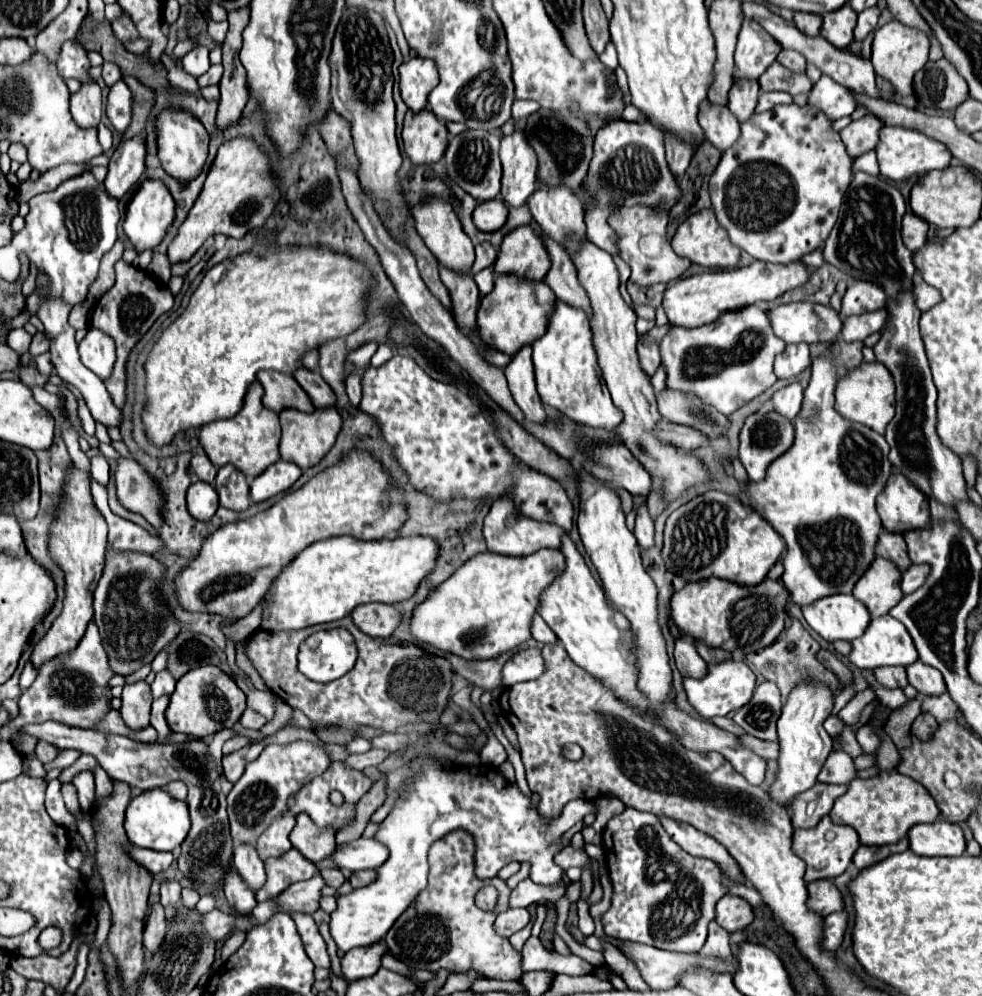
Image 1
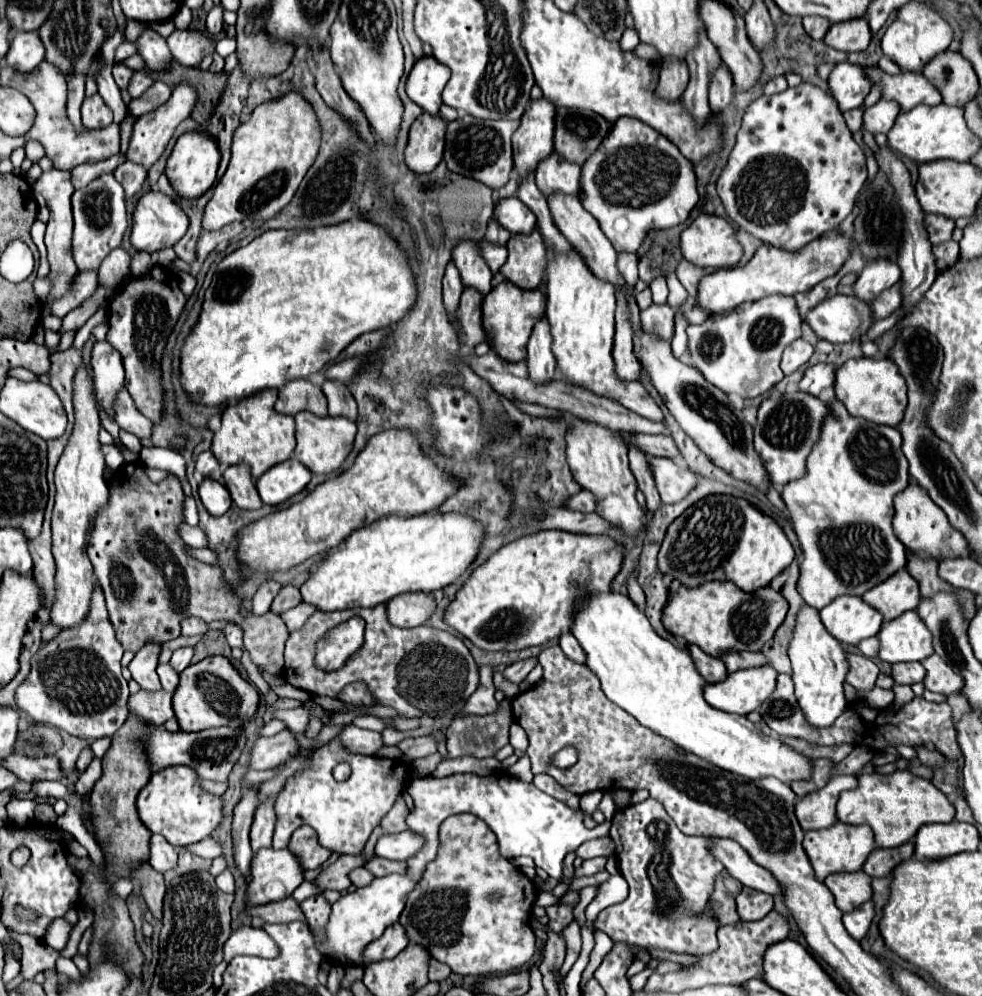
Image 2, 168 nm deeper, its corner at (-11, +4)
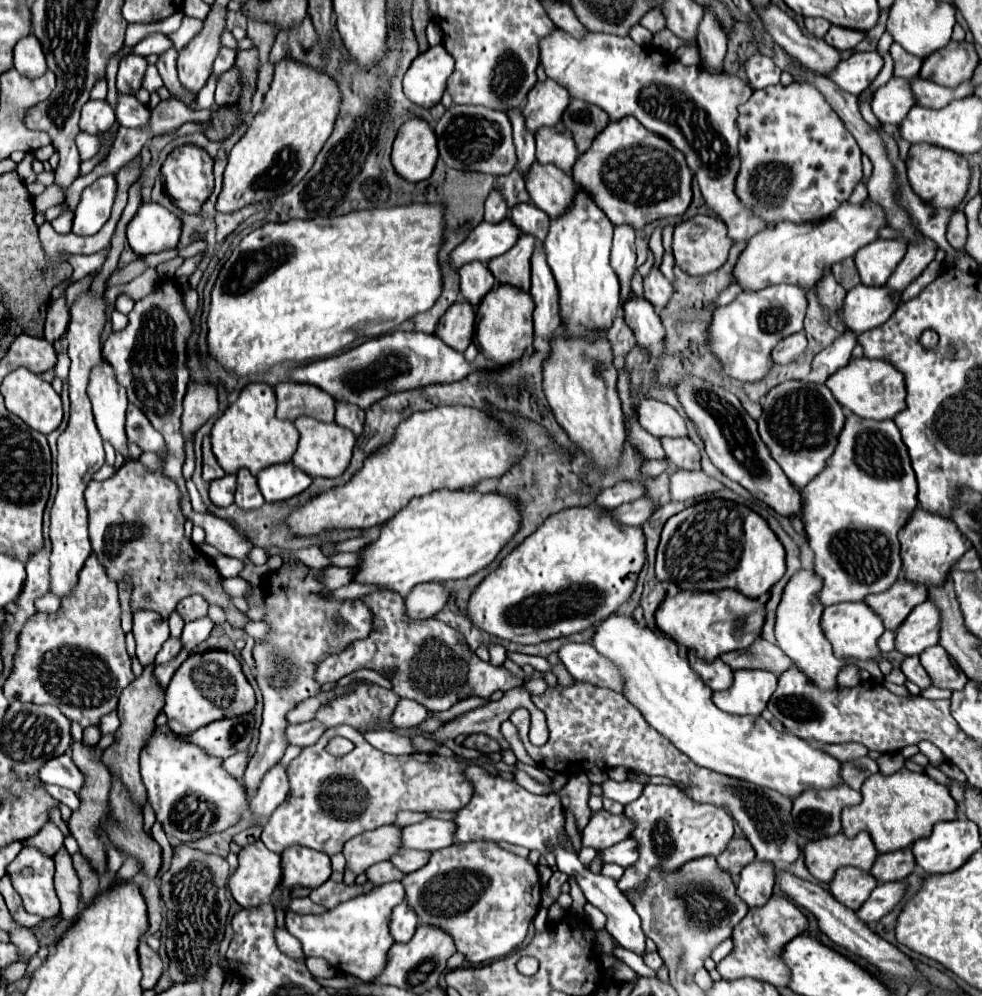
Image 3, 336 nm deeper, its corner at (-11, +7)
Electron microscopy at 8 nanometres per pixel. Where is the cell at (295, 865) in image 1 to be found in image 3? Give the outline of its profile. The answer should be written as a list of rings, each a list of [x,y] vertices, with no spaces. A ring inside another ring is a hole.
[[[262,840],[248,844],[238,854],[238,868],[230,878],[230,892],[242,908],[268,904],[282,882],[282,864]]]

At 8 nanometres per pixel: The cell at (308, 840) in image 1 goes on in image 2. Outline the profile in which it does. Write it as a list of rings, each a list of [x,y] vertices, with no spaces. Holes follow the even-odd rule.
[[[302,825],[290,837],[288,849],[298,857],[304,871],[314,871],[314,869],[322,867],[322,863],[330,857],[330,851],[318,845],[318,841],[314,837],[314,829],[310,829],[308,825]]]

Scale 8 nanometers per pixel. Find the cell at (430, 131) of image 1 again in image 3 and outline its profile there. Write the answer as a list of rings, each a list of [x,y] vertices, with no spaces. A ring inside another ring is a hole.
[[[410,118],[404,122],[392,150],[392,164],[396,172],[410,182],[420,182],[432,174],[436,160],[438,148],[430,124],[422,118]]]

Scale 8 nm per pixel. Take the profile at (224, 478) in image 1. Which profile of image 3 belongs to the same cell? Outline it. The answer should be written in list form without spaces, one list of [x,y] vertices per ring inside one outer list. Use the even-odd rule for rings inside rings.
[[[238,470],[238,488],[236,488],[236,504],[240,508],[260,508],[264,504],[264,498],[260,494],[260,488],[256,484],[256,478],[246,470]]]

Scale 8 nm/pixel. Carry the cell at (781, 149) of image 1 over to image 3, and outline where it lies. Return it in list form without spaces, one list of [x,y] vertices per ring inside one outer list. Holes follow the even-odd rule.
[[[792,82],[790,86],[776,84],[776,86],[762,88],[762,90],[754,90],[750,100],[740,106],[738,128],[740,128],[740,152],[738,152],[738,156],[740,156],[740,172],[738,172],[738,178],[736,178],[736,194],[738,194],[740,202],[742,202],[742,206],[752,210],[752,214],[758,214],[770,226],[774,226],[778,222],[802,224],[806,220],[812,220],[812,222],[824,220],[826,216],[834,214],[842,202],[846,202],[850,198],[850,194],[854,192],[856,184],[862,180],[862,162],[860,162],[862,152],[860,152],[860,146],[856,144],[854,136],[846,130],[846,126],[842,126],[842,120],[834,114],[832,106],[826,102],[826,98],[822,98],[822,94],[818,94],[818,90],[814,90],[814,86],[810,86],[808,82]],[[814,204],[818,204],[818,208],[814,210],[814,214],[810,218],[806,218],[804,212],[810,212],[814,208]]]

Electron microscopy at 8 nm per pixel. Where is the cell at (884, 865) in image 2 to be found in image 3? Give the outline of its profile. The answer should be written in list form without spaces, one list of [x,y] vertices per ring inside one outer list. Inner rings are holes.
[[[902,848],[896,852],[878,854],[870,874],[880,882],[894,882],[906,878],[914,870],[914,854],[910,848]]]

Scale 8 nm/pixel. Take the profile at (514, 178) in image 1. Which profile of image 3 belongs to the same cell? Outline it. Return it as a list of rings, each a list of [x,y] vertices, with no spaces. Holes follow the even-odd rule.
[[[546,80],[542,84],[536,84],[530,94],[528,102],[522,108],[522,116],[526,120],[526,128],[536,134],[536,130],[548,126],[556,126],[560,122],[562,110],[570,104],[570,94],[566,88],[558,86],[554,80]]]

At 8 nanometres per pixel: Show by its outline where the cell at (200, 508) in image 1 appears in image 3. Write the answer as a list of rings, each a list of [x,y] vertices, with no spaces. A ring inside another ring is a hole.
[[[226,474],[220,480],[210,482],[210,500],[212,504],[226,508],[234,502],[234,490],[236,490],[236,476],[234,474]]]

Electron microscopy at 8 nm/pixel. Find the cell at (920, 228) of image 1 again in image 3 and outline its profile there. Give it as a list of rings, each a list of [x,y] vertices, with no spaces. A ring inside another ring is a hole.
[[[956,210],[952,216],[950,216],[950,222],[948,222],[948,228],[946,228],[946,240],[950,242],[952,248],[960,250],[966,242],[966,216],[962,210]]]

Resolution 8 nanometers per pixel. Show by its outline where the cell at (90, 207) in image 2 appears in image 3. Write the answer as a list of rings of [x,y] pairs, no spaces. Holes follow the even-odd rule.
[[[102,176],[94,184],[84,188],[82,198],[74,212],[76,216],[74,216],[72,232],[78,236],[96,234],[110,218],[116,190],[118,190],[118,184],[114,176]]]

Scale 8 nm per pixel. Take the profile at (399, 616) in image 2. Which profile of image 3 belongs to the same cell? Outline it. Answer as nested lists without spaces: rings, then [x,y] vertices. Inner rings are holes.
[[[430,582],[414,586],[414,590],[410,590],[410,594],[404,598],[404,606],[408,618],[424,620],[424,618],[434,618],[444,608],[446,600],[448,600],[448,590],[438,582]]]

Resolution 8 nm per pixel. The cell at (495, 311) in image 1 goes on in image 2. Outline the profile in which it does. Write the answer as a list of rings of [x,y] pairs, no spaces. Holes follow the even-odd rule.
[[[502,281],[496,285],[482,303],[482,325],[486,331],[486,341],[492,347],[492,351],[506,361],[522,361],[526,359],[526,343],[532,333],[534,323],[544,317],[546,311],[546,297],[534,289],[524,291],[512,285],[510,281]]]

